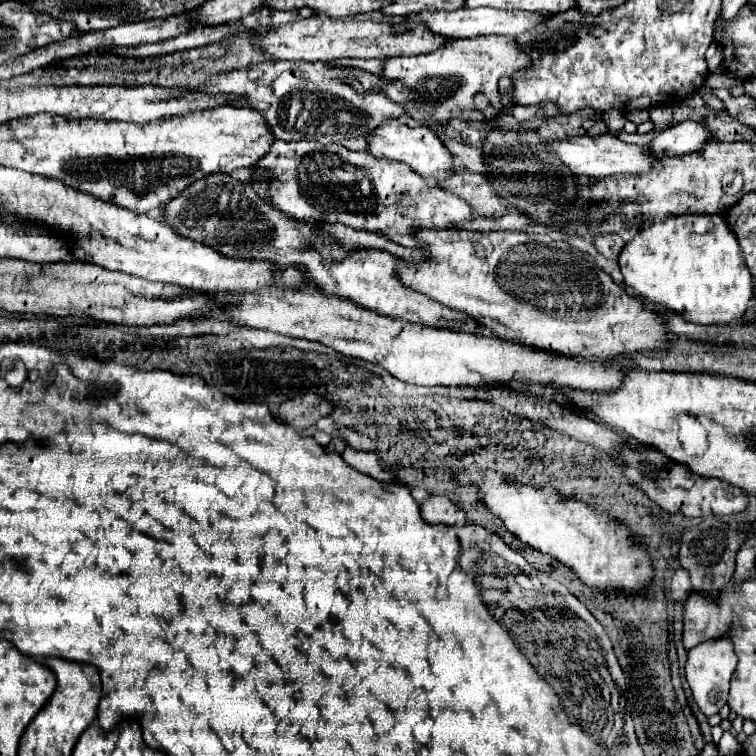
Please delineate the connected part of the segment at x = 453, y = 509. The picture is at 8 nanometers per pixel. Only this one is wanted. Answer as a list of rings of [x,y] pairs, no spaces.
[[[432,495],[428,501],[420,503],[420,511],[424,521],[432,525],[454,527],[456,523],[466,521],[466,513],[460,507],[456,507],[448,497],[440,497],[440,495]]]

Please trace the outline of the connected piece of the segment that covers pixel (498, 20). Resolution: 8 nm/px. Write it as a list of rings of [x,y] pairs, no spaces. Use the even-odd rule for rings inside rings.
[[[476,7],[476,9],[456,9],[456,11],[418,11],[404,17],[402,23],[394,25],[394,33],[404,33],[416,29],[416,25],[426,27],[434,35],[440,35],[444,39],[454,37],[478,37],[478,35],[504,35],[504,37],[516,37],[522,31],[528,31],[540,23],[546,21],[546,15],[542,13],[524,13],[524,11],[500,11],[492,7]]]

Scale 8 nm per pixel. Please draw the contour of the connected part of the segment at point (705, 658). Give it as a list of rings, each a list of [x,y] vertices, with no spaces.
[[[722,635],[720,639],[708,639],[694,649],[688,651],[688,663],[686,663],[686,679],[690,683],[694,701],[698,703],[700,711],[710,717],[720,711],[722,705],[726,705],[728,697],[728,683],[738,665],[738,657],[734,653],[734,643],[728,635]]]

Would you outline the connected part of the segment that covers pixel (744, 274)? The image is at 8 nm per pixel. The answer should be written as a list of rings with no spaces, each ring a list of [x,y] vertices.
[[[682,215],[668,217],[666,221],[658,221],[648,229],[642,229],[622,247],[618,267],[624,275],[624,285],[632,287],[642,299],[682,315],[688,323],[724,325],[740,321],[752,299],[752,277],[742,255],[744,253],[736,241],[736,235],[728,229],[728,225],[724,225],[720,215]]]

